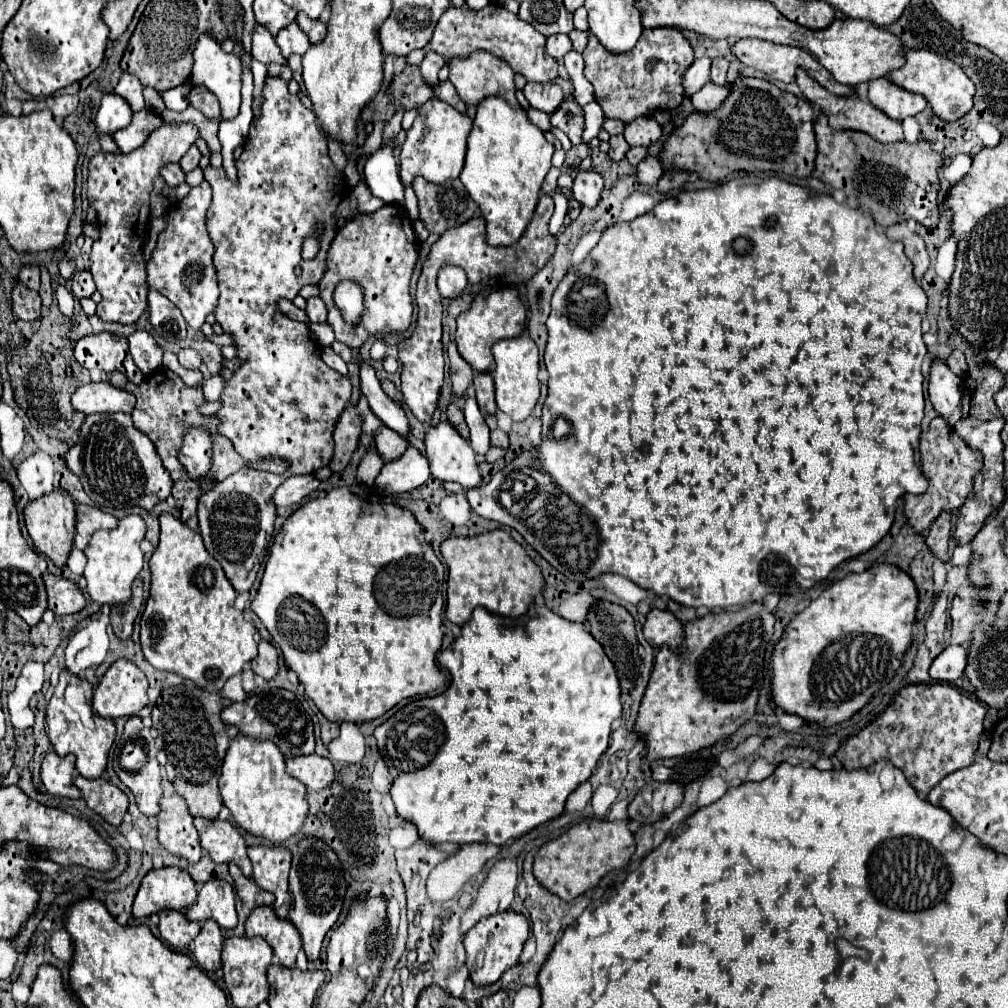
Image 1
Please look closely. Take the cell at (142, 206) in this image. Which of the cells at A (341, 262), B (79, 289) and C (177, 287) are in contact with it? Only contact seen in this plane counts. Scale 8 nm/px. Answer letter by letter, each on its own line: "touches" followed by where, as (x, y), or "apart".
A: apart
B: touches (93, 279)
C: touches (146, 275)

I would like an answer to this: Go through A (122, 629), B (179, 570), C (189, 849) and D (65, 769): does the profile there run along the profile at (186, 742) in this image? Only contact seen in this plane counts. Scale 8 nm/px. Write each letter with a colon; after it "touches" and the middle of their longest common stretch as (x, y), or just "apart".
A: apart
B: touches (195, 684)
C: touches (185, 803)
D: apart

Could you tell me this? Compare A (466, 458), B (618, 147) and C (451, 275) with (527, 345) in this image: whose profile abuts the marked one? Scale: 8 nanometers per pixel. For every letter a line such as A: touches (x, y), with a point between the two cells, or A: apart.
A: apart
B: apart
C: apart

